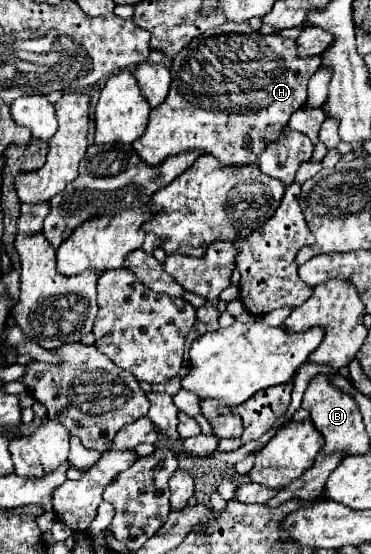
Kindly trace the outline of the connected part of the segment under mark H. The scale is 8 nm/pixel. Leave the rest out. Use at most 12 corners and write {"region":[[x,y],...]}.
{"region":[[198,36],[134,148],[254,164],[306,104],[296,40]]}

